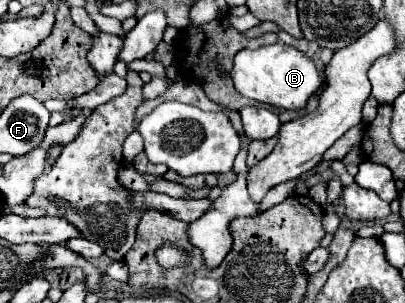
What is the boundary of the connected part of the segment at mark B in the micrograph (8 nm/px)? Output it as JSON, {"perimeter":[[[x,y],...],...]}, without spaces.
{"perimeter":[[[283,42],[261,46],[257,50],[241,50],[235,54],[233,62],[231,78],[241,96],[285,110],[305,108],[307,100],[325,84],[325,74],[315,66],[315,62],[301,50]]]}

